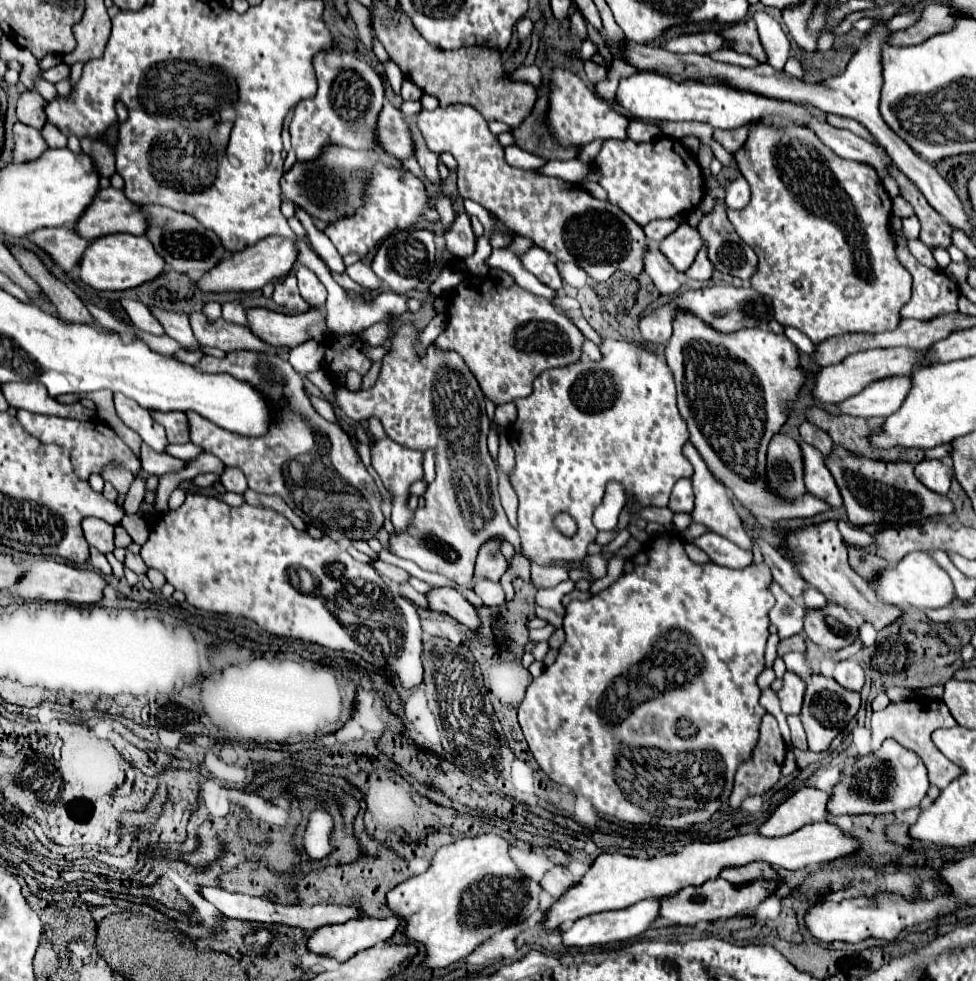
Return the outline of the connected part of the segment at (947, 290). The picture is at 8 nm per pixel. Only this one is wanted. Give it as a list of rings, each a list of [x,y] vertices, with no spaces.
[[[891,218],[891,224],[895,226],[895,240],[899,240],[899,262],[909,270],[909,274],[913,276],[913,298],[907,302],[907,306],[903,306],[901,310],[901,318],[915,318],[915,320],[923,320],[929,322],[935,316],[941,314],[955,314],[957,312],[957,298],[959,298],[959,286],[955,282],[951,282],[943,272],[933,272],[927,266],[923,266],[921,262],[917,262],[909,248],[907,248],[907,238],[901,232],[901,218]]]

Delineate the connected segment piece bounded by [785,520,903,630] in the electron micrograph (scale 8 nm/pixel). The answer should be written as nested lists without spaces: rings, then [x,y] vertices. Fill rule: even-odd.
[[[829,520],[819,526],[807,526],[801,530],[795,530],[787,536],[787,550],[797,562],[799,574],[815,586],[819,592],[825,594],[827,604],[839,604],[849,612],[857,612],[863,616],[865,622],[873,624],[875,630],[883,630],[885,626],[893,624],[903,616],[903,610],[897,606],[889,606],[883,600],[877,598],[877,594],[869,588],[867,580],[863,580],[847,562],[847,546],[843,546],[843,538],[837,530],[837,522]]]

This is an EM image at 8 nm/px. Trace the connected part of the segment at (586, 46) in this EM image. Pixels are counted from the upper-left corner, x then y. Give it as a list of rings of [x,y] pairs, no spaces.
[[[587,39],[582,43],[582,46],[579,51],[566,53],[565,56],[569,58],[577,58],[580,60],[582,60],[583,58],[583,60],[587,60],[592,56],[596,55],[597,53],[597,48],[589,39]]]

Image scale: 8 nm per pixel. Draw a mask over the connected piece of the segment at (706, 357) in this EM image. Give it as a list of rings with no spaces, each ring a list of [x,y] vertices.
[[[681,312],[675,316],[673,336],[667,344],[665,358],[675,376],[677,404],[689,426],[689,440],[699,450],[713,476],[721,480],[745,508],[749,508],[757,518],[769,520],[809,518],[829,508],[811,494],[805,494],[799,502],[779,502],[779,498],[767,490],[767,480],[763,478],[767,444],[785,424],[787,406],[795,400],[805,380],[805,374],[799,368],[797,348],[785,334],[773,334],[761,328],[737,330],[735,334],[715,334],[715,330],[711,330],[705,322],[699,322],[699,318]]]

